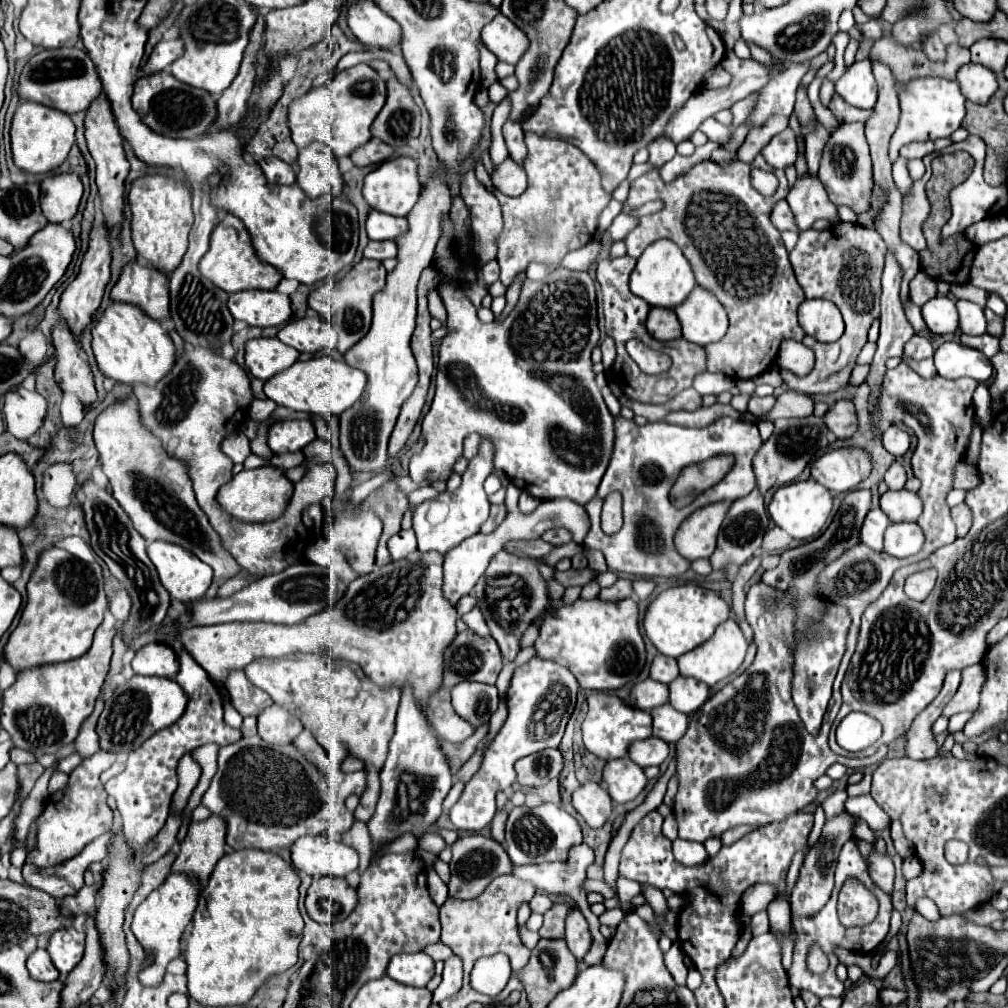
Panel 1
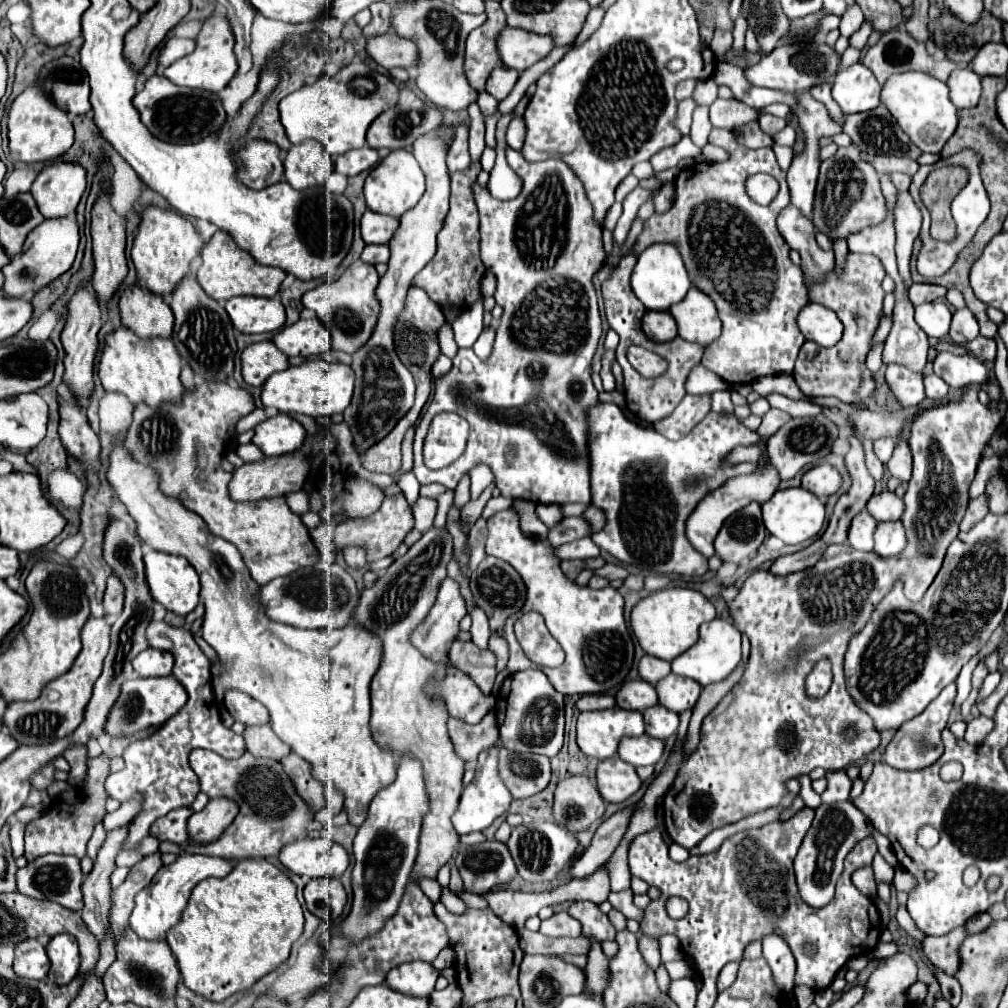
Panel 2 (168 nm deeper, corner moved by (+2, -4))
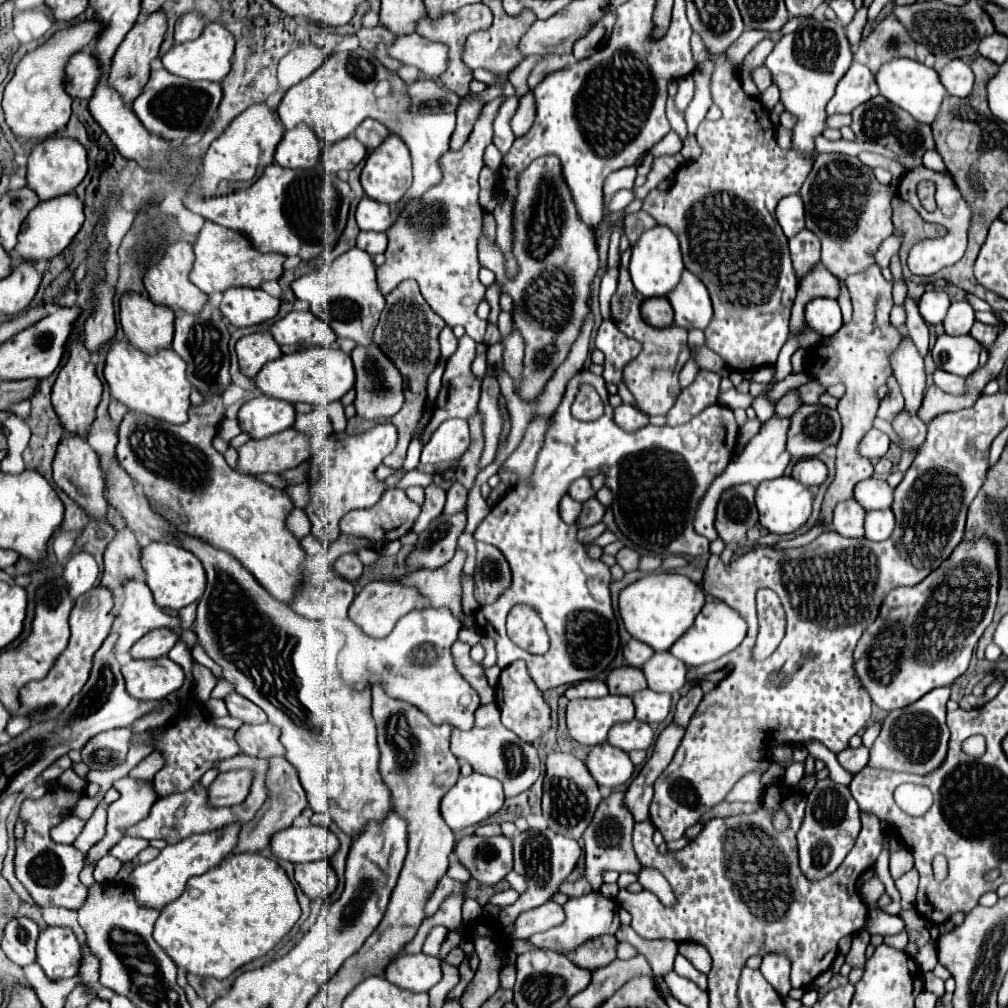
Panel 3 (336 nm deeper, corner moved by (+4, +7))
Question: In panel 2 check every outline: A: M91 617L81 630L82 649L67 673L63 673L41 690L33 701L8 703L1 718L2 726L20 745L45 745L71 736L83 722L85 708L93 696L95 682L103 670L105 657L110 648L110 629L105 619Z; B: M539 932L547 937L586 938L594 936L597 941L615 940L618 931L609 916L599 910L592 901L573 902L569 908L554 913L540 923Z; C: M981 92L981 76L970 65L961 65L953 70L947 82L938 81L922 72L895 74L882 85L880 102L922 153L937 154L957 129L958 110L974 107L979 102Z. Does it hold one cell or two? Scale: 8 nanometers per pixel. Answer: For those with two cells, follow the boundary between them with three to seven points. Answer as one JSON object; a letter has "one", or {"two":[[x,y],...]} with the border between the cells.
{"A":"one","B":{"two":[[566,911],[580,923],[581,935],[583,937]]},"C":{"two":[[946,82],[949,92],[948,96],[958,109]]}}

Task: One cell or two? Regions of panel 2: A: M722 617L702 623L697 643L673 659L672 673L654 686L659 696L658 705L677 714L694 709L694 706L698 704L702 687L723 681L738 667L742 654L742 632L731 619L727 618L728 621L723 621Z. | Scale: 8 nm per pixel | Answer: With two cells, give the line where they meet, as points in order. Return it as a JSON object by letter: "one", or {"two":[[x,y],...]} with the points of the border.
{"A":{"two":[[672,673],[692,678],[702,686]]}}

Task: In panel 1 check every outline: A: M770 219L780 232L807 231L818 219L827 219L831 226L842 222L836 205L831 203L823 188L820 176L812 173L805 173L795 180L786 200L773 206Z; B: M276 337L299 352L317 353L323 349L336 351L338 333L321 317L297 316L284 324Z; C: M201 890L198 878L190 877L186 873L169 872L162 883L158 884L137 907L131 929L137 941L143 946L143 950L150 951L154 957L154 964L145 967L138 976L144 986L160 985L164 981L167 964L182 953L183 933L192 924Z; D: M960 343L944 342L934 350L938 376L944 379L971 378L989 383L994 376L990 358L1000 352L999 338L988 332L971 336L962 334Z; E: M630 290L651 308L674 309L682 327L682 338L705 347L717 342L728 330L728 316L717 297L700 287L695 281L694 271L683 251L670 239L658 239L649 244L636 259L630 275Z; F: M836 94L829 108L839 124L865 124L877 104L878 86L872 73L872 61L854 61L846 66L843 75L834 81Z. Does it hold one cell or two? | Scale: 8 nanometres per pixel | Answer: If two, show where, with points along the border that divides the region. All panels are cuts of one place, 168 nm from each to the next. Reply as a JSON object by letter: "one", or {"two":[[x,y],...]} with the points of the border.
{"A":{"two":[[786,199],[793,215],[799,231]]},"B":"one","C":"one","D":{"two":[[960,343],[975,348],[989,358]]},"E":{"two":[[697,284],[686,297],[673,308]]},"F":{"two":[[836,94],[854,106],[871,110]]}}

